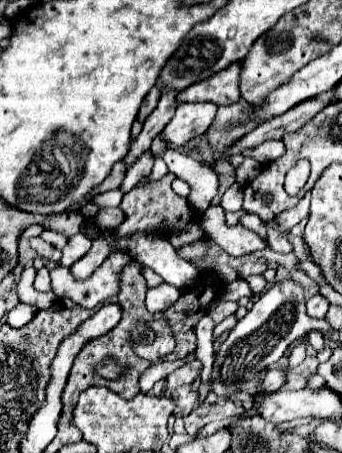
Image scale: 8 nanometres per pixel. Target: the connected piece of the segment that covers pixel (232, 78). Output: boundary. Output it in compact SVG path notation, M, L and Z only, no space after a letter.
M234 62L220 74L214 74L194 86L188 86L178 94L180 102L214 102L218 106L228 106L240 100L238 94L238 70L242 70L242 62Z

